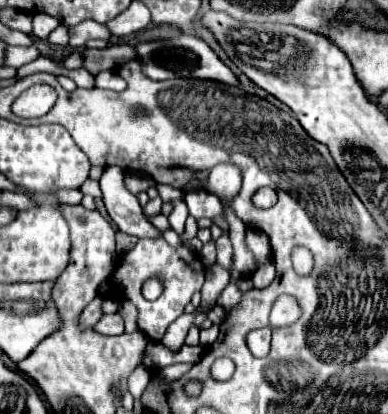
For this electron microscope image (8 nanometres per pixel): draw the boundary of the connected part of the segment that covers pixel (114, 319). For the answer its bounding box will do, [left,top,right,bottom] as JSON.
[94,313,124,335]

